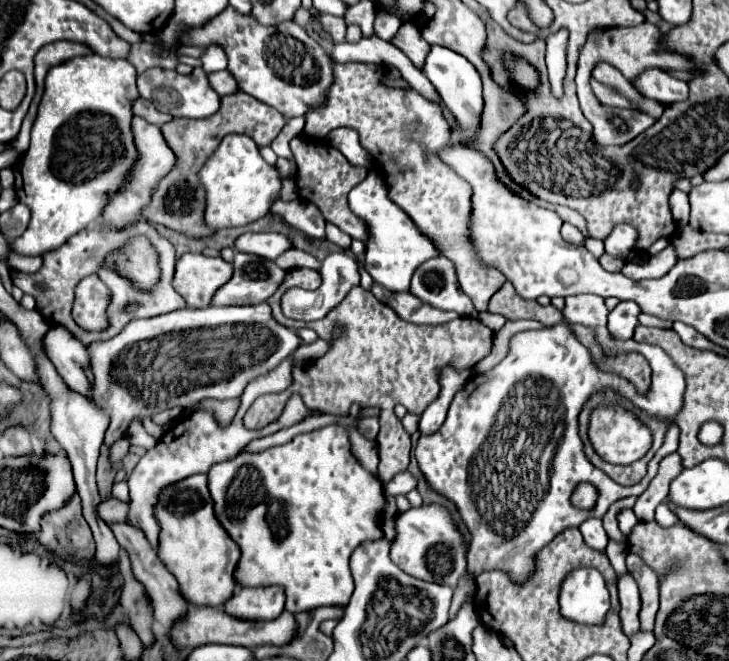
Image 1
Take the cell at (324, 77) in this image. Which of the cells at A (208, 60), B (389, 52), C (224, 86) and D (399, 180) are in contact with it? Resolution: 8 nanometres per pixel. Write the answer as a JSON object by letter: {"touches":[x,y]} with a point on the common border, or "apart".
{"A":{"touches":[223,49]},"B":{"touches":[330,57]},"C":{"touches":[233,77]},"D":{"touches":[325,91]}}

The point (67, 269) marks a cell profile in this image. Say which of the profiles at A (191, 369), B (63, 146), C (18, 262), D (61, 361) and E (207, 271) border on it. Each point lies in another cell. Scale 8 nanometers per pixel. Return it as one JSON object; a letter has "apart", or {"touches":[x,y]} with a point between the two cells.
{"A":{"touches":[120,331]},"B":{"touches":[73,234]},"C":{"touches":[33,272]},"D":{"touches":[71,333]},"E":{"touches":[172,285]}}

